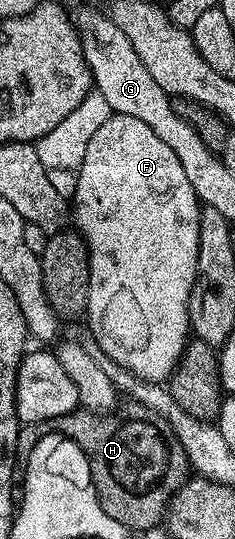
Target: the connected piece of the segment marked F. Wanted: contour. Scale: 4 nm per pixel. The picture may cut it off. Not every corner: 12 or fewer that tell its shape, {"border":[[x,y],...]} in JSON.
{"border":[[141,118],[77,169],[85,321],[167,382],[189,343],[201,201]]}

